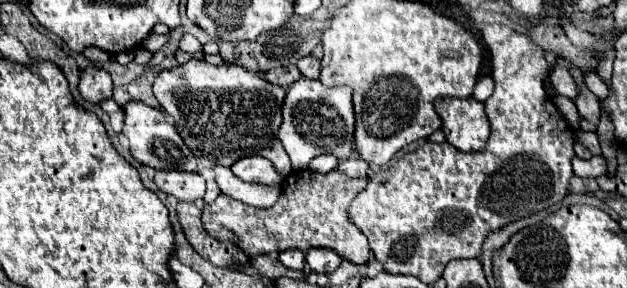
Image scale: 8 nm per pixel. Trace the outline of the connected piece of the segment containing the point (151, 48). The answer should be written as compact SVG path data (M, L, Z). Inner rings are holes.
M151 33L144 42L142 42L143 47L151 53L155 53L162 46L164 46L169 39L169 34L166 35L157 35Z

